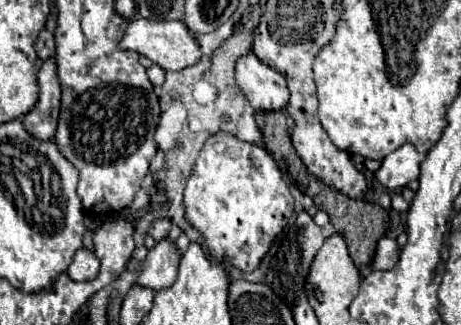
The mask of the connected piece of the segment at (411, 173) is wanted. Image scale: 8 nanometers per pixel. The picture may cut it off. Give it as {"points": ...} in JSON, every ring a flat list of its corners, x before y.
{"points":[[405,143,383,159,375,177,383,187,397,191,397,187,405,187,409,181,419,177,419,165,423,159,425,155,421,155,411,143]]}

